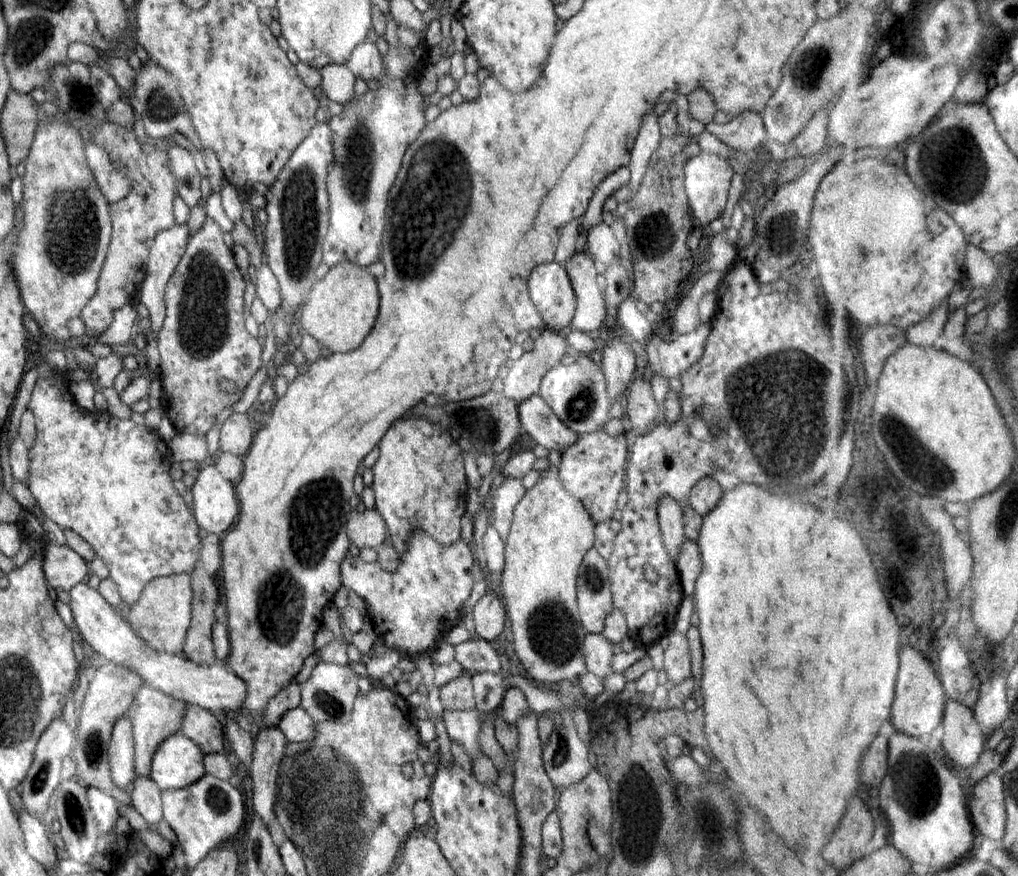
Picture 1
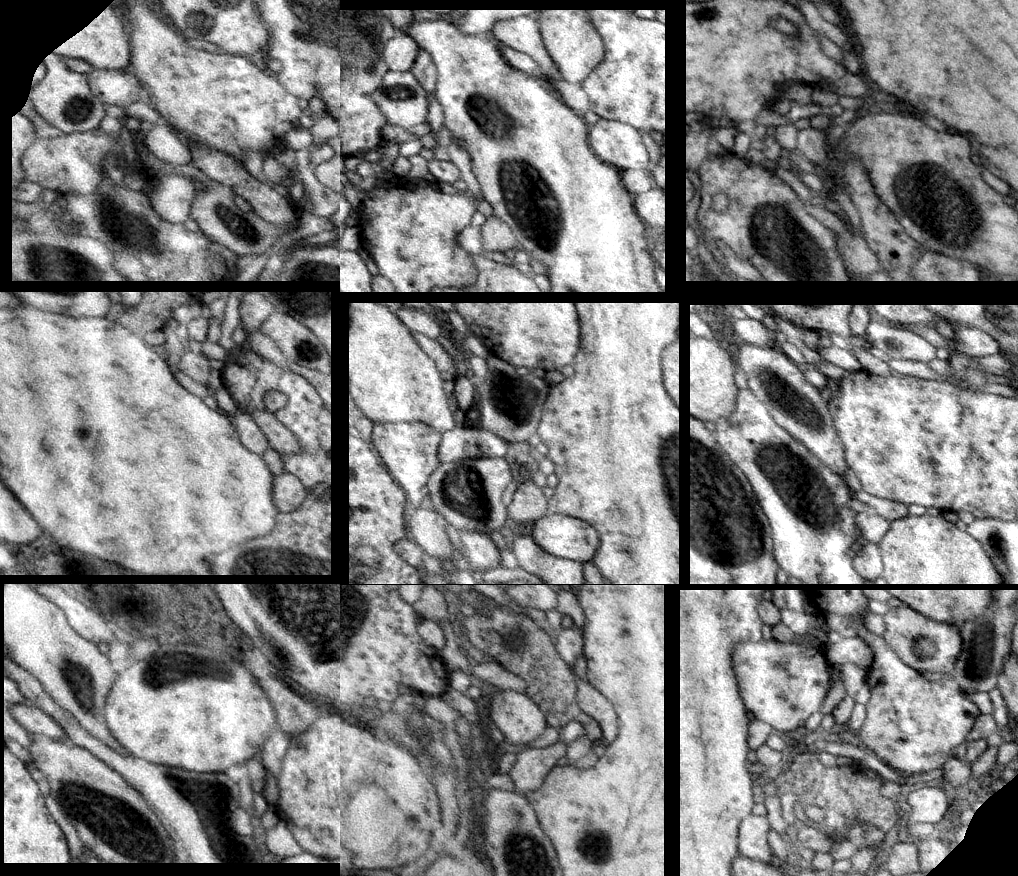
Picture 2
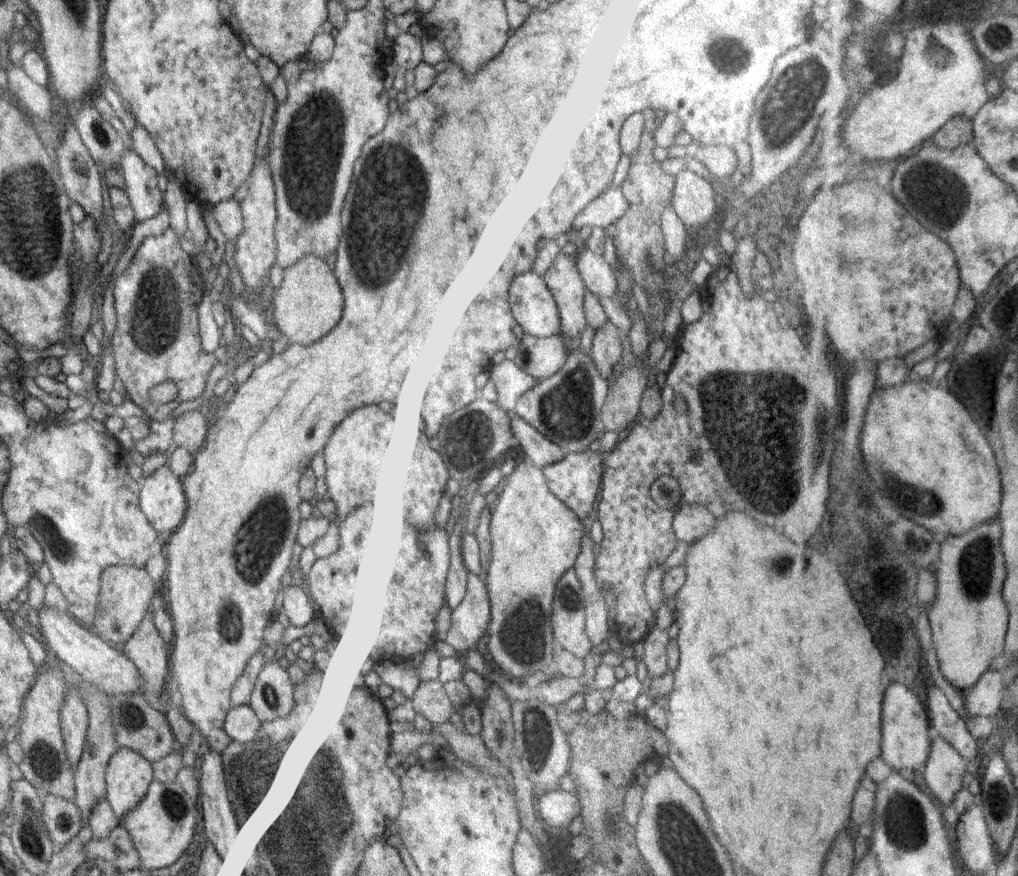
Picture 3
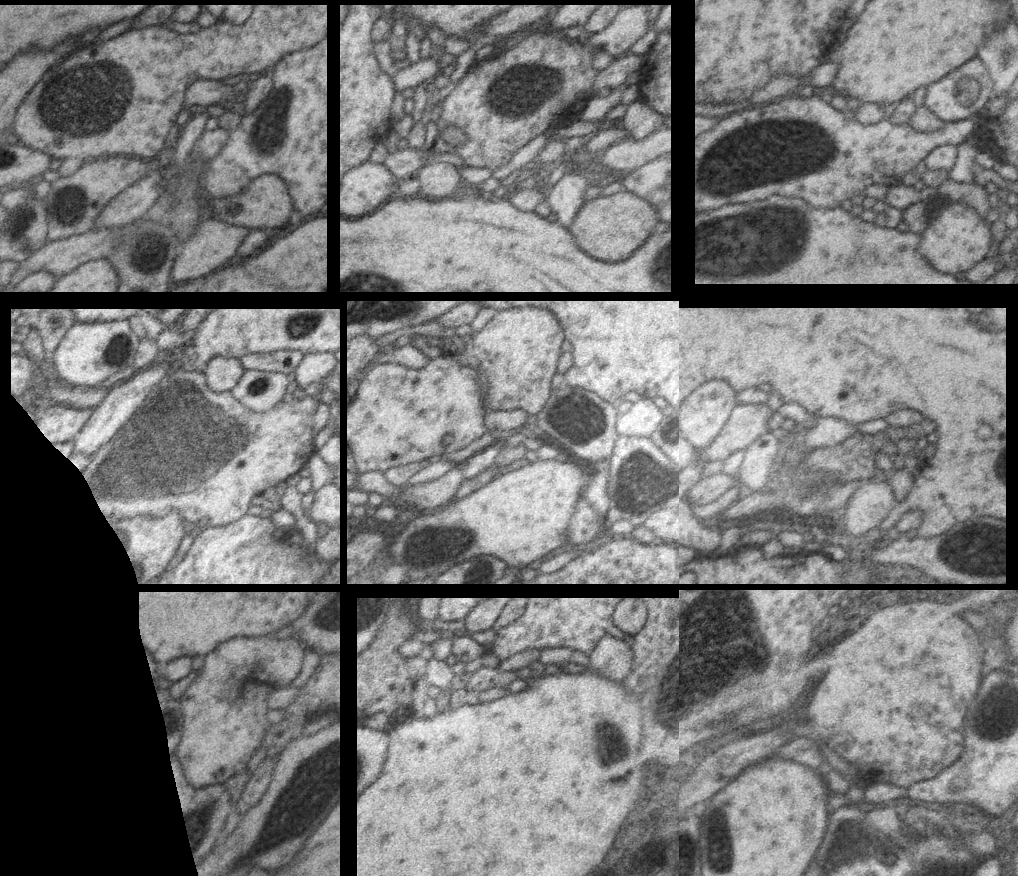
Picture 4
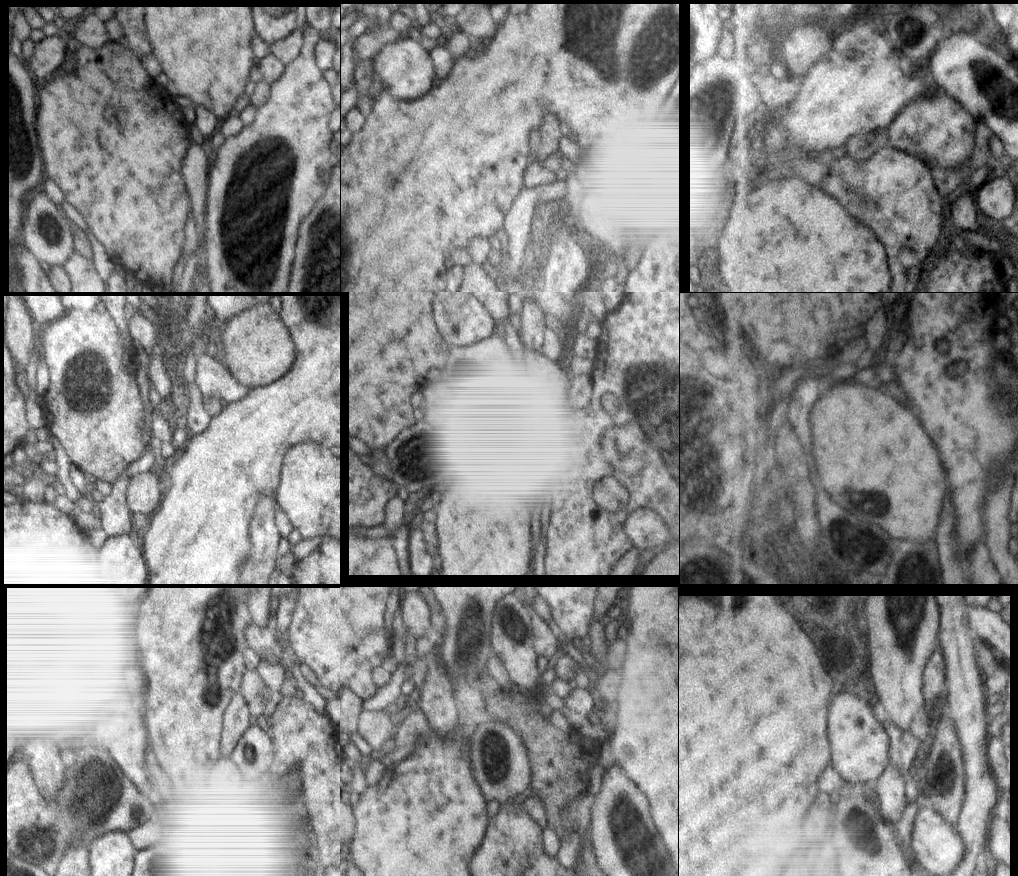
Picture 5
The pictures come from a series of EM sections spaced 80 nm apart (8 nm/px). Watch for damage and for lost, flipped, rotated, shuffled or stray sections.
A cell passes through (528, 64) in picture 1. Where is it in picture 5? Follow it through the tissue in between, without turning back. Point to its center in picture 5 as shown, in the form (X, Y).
(407, 71)

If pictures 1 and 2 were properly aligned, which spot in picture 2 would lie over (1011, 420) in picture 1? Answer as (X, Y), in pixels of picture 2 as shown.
(154, 760)

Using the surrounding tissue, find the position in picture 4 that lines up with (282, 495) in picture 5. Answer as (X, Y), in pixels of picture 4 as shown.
(508, 312)

